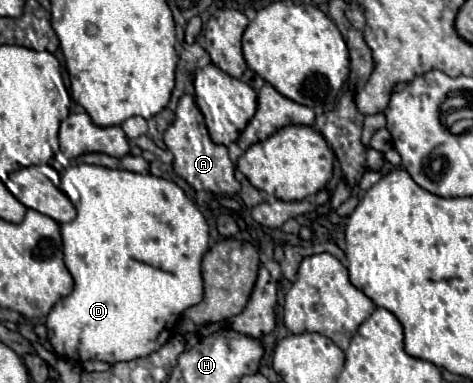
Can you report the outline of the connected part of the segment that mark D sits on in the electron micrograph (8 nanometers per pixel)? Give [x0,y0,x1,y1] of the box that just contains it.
[46,165,208,363]

